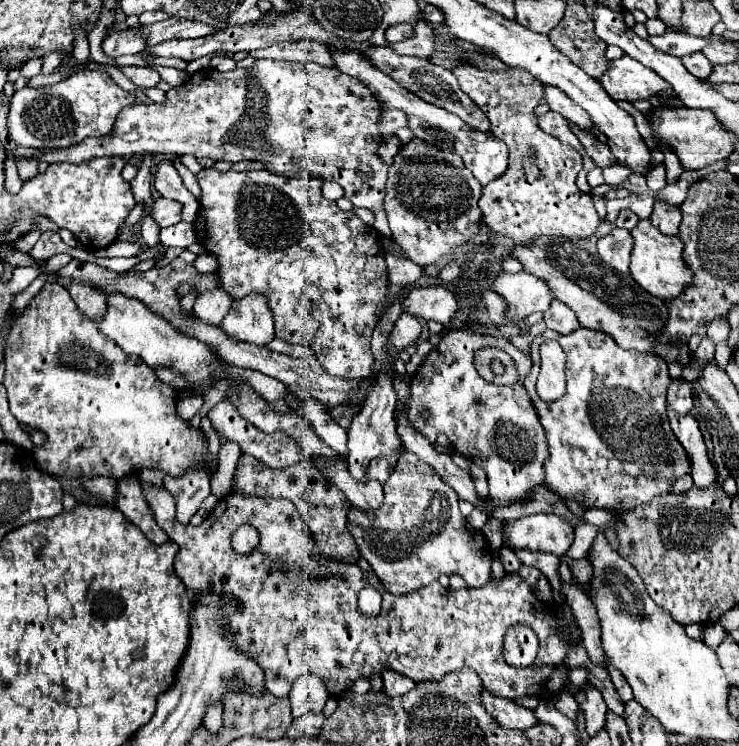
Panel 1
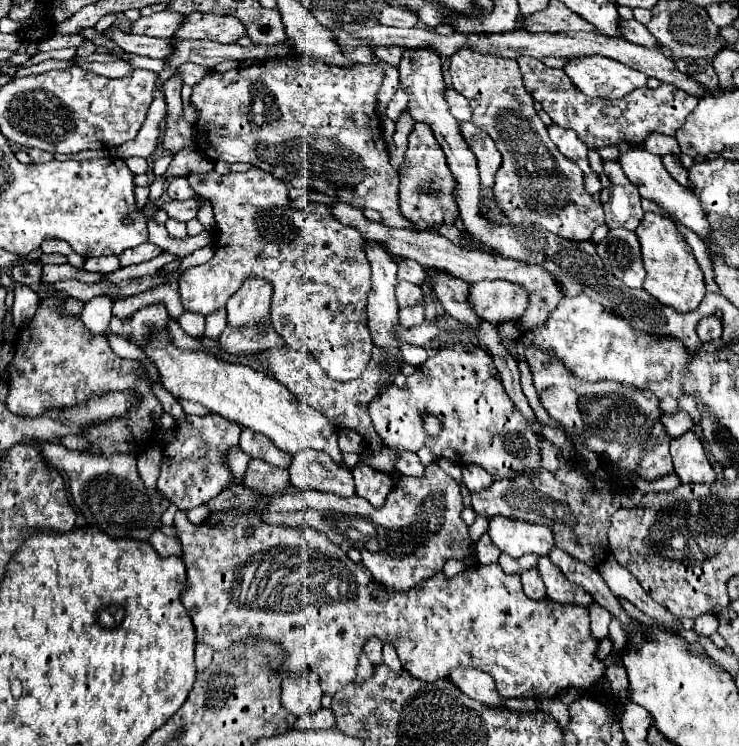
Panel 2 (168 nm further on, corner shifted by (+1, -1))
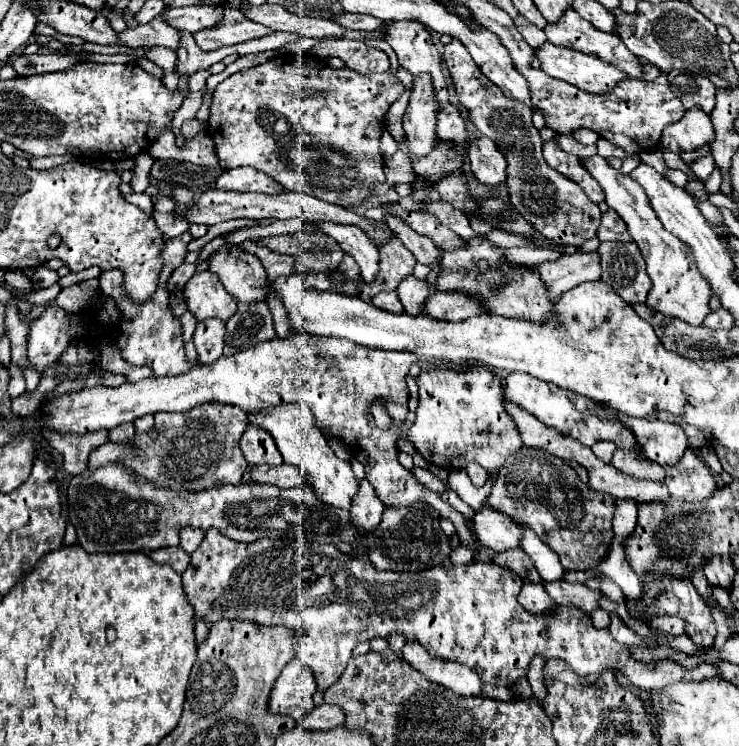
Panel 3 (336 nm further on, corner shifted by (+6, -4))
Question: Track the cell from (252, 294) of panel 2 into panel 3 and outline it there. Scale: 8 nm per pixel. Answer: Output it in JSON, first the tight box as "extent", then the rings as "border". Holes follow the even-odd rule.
{"extent":[210,245,268,303],"border":[[[222,245],[210,257],[210,271],[214,271],[226,291],[238,303],[254,303],[266,299],[268,277],[254,255],[238,249],[238,245]]]}

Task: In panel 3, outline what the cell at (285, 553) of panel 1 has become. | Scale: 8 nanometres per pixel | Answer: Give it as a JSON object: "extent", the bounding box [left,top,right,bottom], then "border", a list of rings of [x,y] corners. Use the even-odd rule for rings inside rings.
{"extent":[182,529,716,691],"border":[[[210,529],[206,531],[200,547],[192,553],[190,565],[182,573],[182,583],[186,597],[194,607],[194,619],[206,621],[208,627],[212,627],[220,619],[238,619],[258,625],[280,625],[292,629],[296,637],[296,659],[312,667],[318,681],[318,691],[326,691],[340,679],[356,643],[370,641],[372,637],[388,637],[392,633],[404,635],[406,641],[420,643],[432,657],[468,665],[470,669],[478,671],[484,683],[498,687],[512,687],[520,679],[528,677],[530,661],[536,655],[540,655],[544,661],[566,661],[580,677],[624,667],[626,679],[634,687],[644,691],[662,689],[664,685],[682,679],[688,681],[688,677],[716,675],[716,667],[712,663],[702,663],[696,669],[684,669],[672,661],[638,663],[628,655],[628,647],[616,643],[606,629],[594,629],[590,615],[574,607],[558,605],[548,613],[534,615],[526,611],[516,599],[522,579],[516,573],[492,563],[472,561],[468,565],[456,567],[436,565],[428,569],[428,573],[380,573],[372,569],[372,565],[368,565],[364,557],[360,559],[344,555],[342,551],[338,551],[338,559],[328,559],[328,555],[308,555],[308,549],[300,541],[260,539],[254,543],[240,543],[228,539],[218,529]]]}

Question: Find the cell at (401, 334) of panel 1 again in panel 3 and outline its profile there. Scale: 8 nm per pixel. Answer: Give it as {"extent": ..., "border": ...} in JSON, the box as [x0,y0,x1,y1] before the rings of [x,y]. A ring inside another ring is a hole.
{"extent":[396,275,430,315],"border":[[[412,275],[412,277],[406,277],[406,279],[398,285],[396,293],[398,293],[398,297],[400,297],[402,305],[404,305],[404,311],[406,311],[408,315],[420,315],[422,309],[424,309],[426,299],[428,299],[428,295],[430,295],[426,283],[424,283],[424,281],[418,281],[414,275]]]}

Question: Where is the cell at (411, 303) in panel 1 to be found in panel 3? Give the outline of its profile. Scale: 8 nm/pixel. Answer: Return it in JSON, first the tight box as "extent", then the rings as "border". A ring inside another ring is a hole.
{"extent":[372,291,404,313],"border":[[[384,291],[384,293],[378,293],[378,295],[372,299],[372,303],[376,303],[380,309],[388,309],[388,311],[392,311],[392,313],[402,313],[402,311],[404,311],[404,307],[402,307],[396,291],[392,291],[392,293],[386,293],[386,291]]]}

